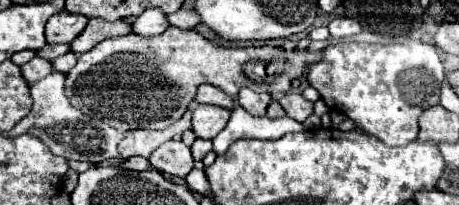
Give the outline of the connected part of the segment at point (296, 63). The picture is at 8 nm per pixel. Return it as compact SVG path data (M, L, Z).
M168 27L158 37L138 37L136 33L128 33L116 39L104 39L88 53L78 57L78 63L66 73L66 97L72 107L80 109L84 115L106 121L118 131L128 129L166 129L174 121L182 117L188 105L194 99L198 85L210 83L230 97L238 95L242 87L252 87L254 91L264 93L288 93L290 81L300 77L304 69L318 61L320 53L308 51L284 51L280 47L270 45L244 45L244 47L224 47L206 41L196 31L182 31L178 27Z

